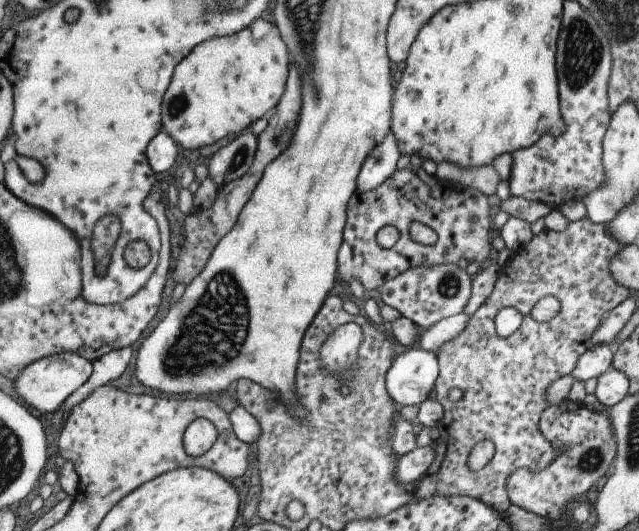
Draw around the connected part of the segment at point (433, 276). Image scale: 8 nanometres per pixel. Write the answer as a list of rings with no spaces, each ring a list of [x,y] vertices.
[[[456,264],[410,268],[385,281],[378,291],[384,305],[396,308],[401,316],[409,319],[420,331],[441,319],[462,313],[470,294],[471,280]]]

